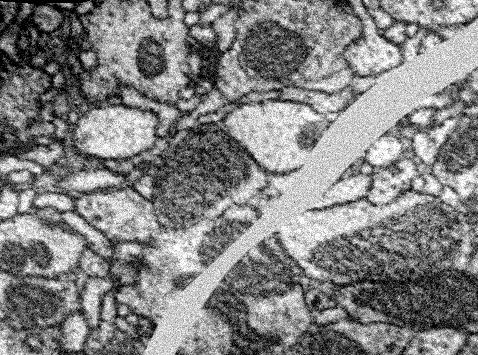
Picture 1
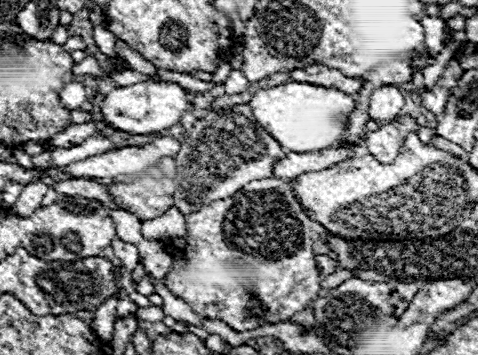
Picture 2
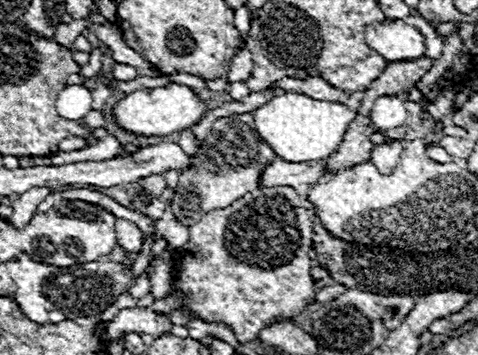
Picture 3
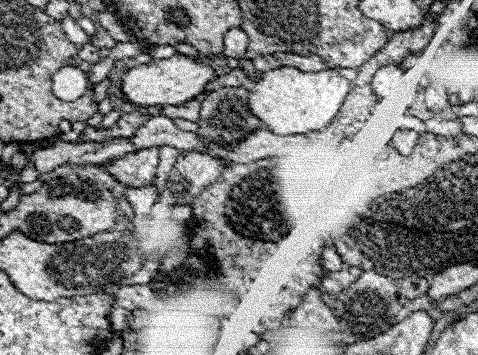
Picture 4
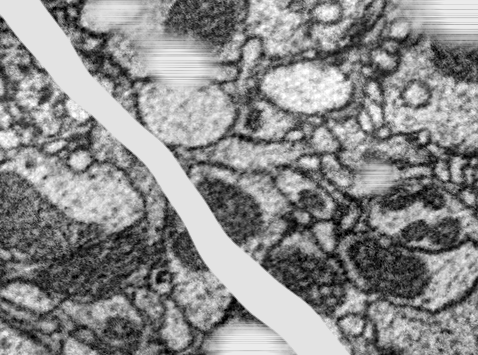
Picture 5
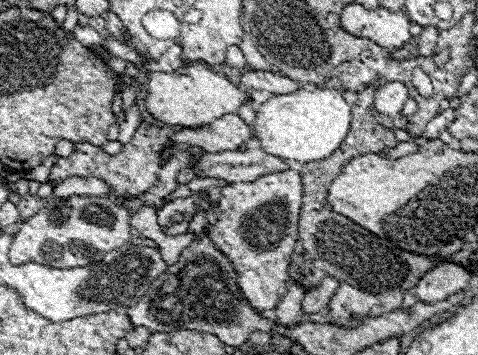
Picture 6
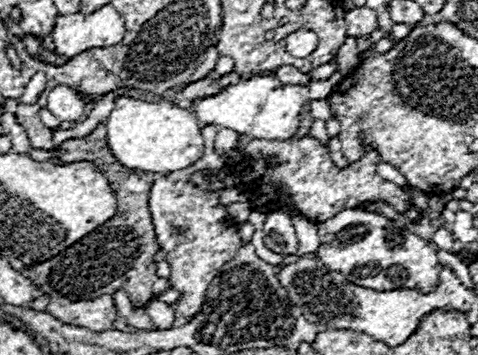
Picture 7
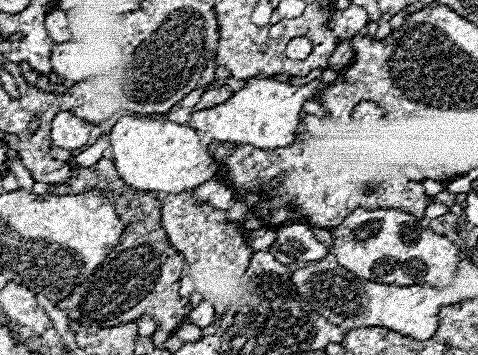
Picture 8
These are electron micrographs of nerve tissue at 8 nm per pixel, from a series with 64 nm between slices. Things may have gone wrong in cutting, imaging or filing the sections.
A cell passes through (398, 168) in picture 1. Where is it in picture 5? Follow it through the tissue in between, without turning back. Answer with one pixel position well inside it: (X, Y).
(79, 161)

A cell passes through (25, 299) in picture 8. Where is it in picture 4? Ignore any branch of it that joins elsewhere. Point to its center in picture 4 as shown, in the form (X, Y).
(455, 279)

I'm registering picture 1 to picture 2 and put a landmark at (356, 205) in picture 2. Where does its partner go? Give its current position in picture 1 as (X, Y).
(346, 245)

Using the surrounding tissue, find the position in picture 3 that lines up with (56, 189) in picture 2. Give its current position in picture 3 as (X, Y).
(57, 193)

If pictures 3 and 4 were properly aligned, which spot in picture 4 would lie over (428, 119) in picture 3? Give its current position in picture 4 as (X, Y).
(441, 96)

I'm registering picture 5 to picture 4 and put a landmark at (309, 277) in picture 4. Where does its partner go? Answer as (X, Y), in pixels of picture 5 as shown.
(176, 297)

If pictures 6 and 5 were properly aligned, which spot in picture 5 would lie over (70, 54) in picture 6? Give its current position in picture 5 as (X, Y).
(418, 44)

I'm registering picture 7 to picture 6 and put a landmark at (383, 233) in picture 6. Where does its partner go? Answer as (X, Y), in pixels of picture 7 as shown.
(68, 240)

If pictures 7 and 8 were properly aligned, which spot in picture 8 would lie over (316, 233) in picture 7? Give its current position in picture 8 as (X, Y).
(333, 233)

